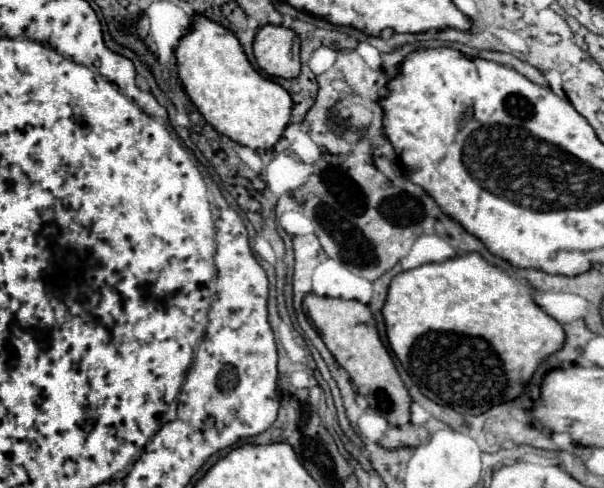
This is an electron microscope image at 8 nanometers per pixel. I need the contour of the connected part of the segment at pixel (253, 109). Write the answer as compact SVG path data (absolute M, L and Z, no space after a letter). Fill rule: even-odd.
M194 16L192 28L176 46L176 66L182 88L208 124L230 140L252 150L274 148L290 122L290 94L250 66L238 38L228 28L206 16Z

